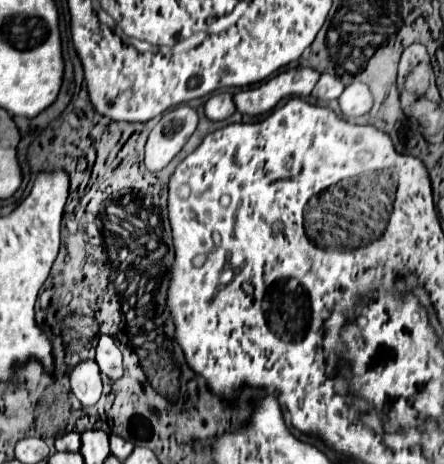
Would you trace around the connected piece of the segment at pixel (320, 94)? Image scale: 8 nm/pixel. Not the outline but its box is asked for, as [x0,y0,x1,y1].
[311,73,345,101]

